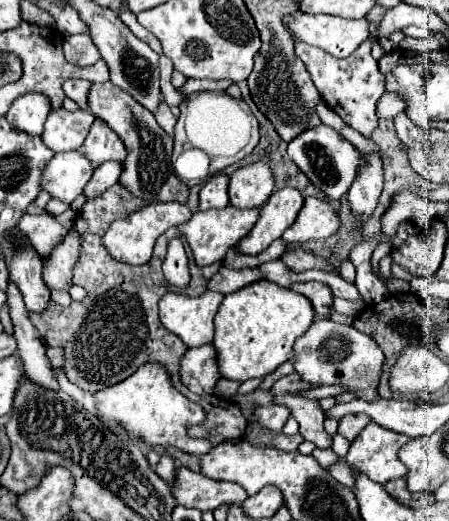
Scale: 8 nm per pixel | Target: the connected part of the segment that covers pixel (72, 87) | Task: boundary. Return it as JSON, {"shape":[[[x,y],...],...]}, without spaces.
{"shape":[[[75,78],[65,80],[65,84],[63,84],[65,94],[71,100],[75,100],[83,110],[87,108],[87,92],[89,92],[89,88],[91,88],[91,82],[87,82],[87,80],[75,80]]]}

